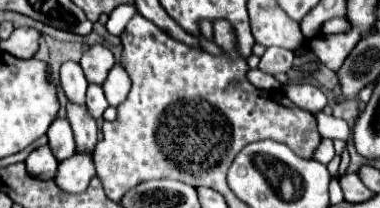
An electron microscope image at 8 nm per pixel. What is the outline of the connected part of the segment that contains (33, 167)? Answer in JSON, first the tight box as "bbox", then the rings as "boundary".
{"bbox":[24,145,58,179],"boundary":[[[48,145],[34,149],[24,163],[26,163],[26,171],[30,171],[30,175],[38,179],[54,179],[58,167],[58,161],[54,159]]]}

